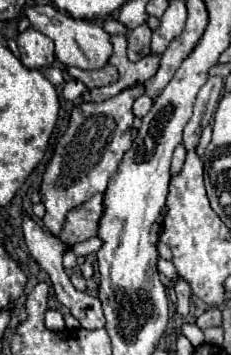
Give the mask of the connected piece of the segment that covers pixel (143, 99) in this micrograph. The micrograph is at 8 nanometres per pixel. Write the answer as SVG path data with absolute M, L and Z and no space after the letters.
M142 94L140 98L136 98L136 102L134 102L134 114L138 118L144 118L150 108L152 108L152 100L146 94Z

